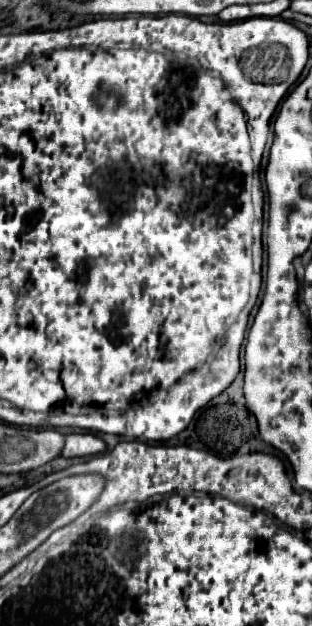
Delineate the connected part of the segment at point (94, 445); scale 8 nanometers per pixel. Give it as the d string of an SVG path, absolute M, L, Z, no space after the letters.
M71 434L67 436L63 456L77 458L77 456L89 456L89 452L103 454L105 450L107 450L107 444L97 434Z

